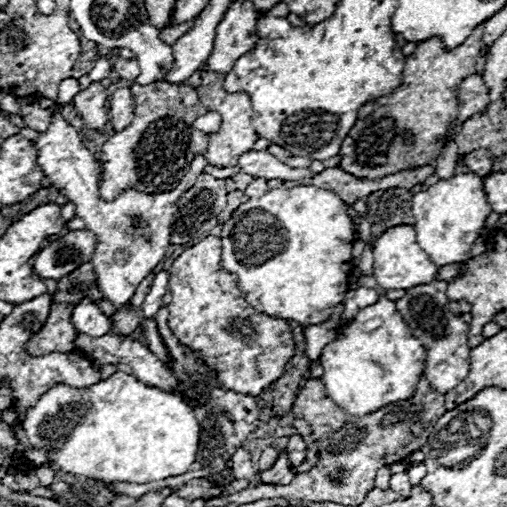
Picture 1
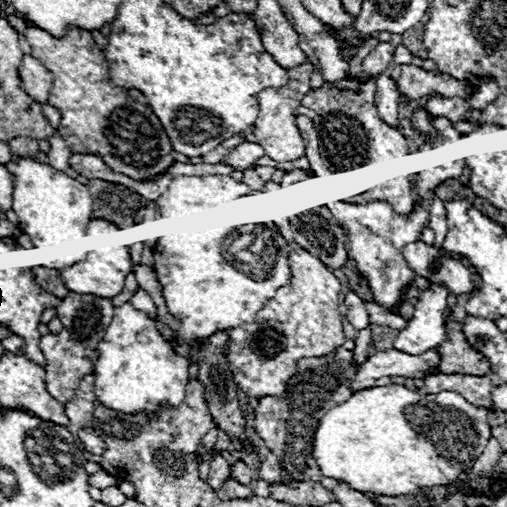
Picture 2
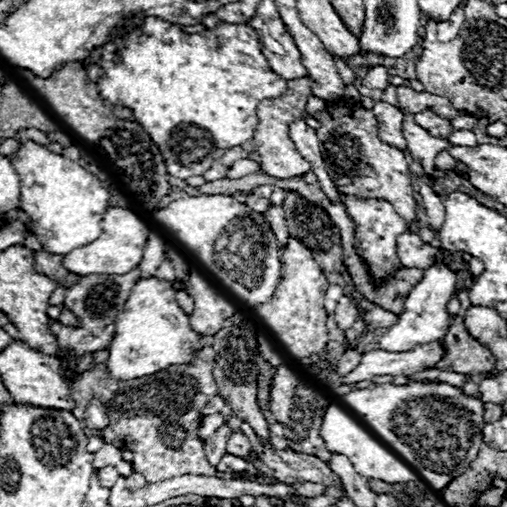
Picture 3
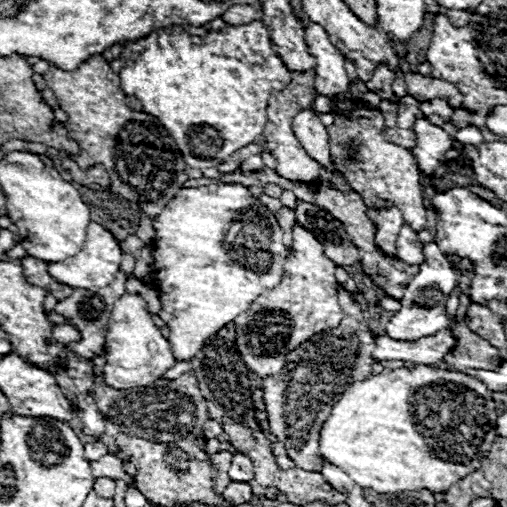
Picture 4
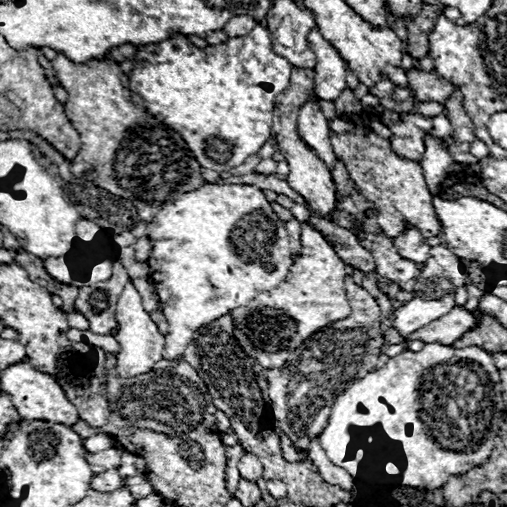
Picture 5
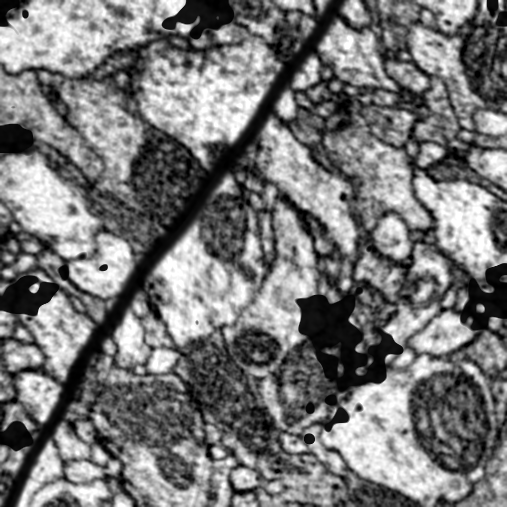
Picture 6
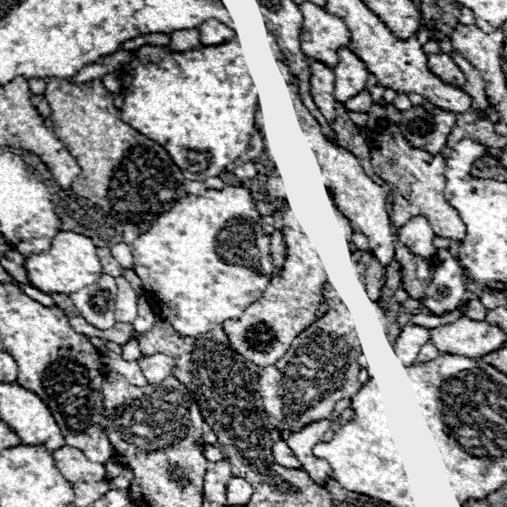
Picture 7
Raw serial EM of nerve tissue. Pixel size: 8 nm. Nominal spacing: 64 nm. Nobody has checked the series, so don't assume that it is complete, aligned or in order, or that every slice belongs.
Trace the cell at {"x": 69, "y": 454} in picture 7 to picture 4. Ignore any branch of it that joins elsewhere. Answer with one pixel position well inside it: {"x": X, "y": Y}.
{"x": 108, "y": 466}

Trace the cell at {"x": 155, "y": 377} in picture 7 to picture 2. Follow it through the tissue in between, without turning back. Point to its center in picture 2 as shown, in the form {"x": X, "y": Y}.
{"x": 219, "y": 259}

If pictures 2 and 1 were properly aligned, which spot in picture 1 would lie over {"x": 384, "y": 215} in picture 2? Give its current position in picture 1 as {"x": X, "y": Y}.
{"x": 124, "y": 205}

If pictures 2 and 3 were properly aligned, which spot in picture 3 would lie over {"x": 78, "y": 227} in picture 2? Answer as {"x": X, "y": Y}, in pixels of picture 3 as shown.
{"x": 94, "y": 220}

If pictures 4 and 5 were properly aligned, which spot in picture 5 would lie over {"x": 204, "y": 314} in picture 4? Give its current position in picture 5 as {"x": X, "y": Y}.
{"x": 197, "y": 304}

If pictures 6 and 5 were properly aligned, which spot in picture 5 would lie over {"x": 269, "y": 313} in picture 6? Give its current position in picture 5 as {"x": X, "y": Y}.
{"x": 290, "y": 297}

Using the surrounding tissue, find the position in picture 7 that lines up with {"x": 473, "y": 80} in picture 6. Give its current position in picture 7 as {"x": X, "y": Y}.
{"x": 506, "y": 72}

